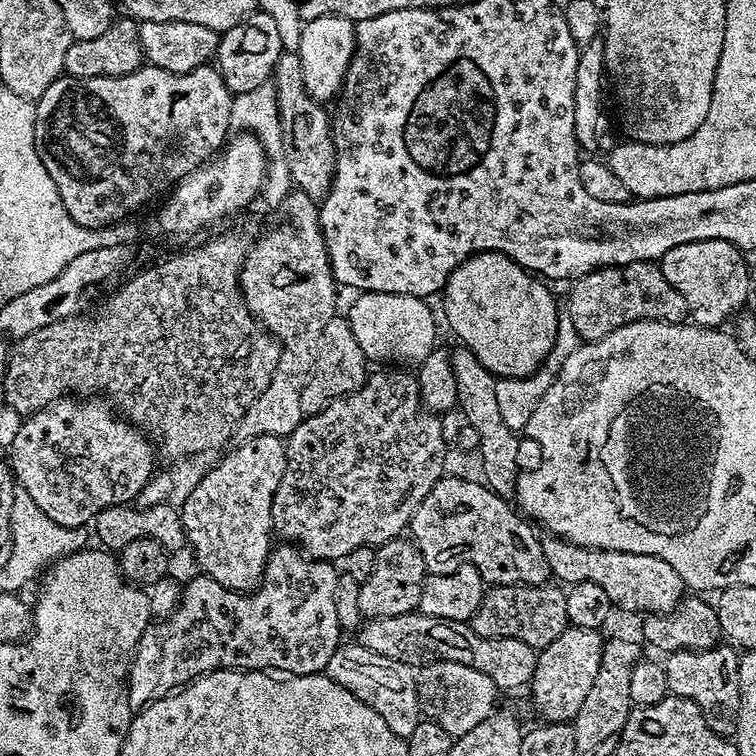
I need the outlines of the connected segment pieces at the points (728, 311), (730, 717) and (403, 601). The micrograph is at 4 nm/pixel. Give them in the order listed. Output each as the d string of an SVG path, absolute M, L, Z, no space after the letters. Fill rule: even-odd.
M703 240L674 246L658 263L662 274L666 274L666 282L686 298L691 323L702 328L720 328L748 300L748 264L744 260L745 253L730 242Z
M732 646L667 653L663 665L668 691L697 704L713 728L723 729L723 724L733 723L740 709L740 658L741 653Z
M408 538L388 540L376 548L377 558L370 578L360 582L358 604L365 618L394 618L398 614L415 612L419 609L424 581L429 575L419 546Z

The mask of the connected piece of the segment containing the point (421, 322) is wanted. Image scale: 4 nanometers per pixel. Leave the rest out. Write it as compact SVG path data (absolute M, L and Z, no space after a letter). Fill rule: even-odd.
M360 292L352 304L352 313L347 313L348 325L354 330L354 338L358 338L358 346L362 346L364 355L369 361L376 360L414 360L421 362L437 347L436 316L427 299L418 296L399 296L393 292Z

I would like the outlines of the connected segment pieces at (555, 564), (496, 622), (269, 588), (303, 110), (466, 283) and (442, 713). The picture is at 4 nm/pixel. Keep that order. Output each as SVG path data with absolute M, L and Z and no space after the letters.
M551 534L541 535L540 542L551 575L561 585L598 582L617 609L625 608L628 612L639 614L675 612L686 595L684 579L678 570L674 570L674 566L670 566L670 562L662 562L662 558L654 558L650 554L630 554L622 550L587 548Z
M552 582L542 585L495 585L485 591L470 623L474 634L482 634L482 638L518 638L518 642L526 642L526 646L539 650L550 646L558 634L569 628L567 597L567 591Z
M280 542L271 549L268 560L265 562L263 580L259 587L253 591L236 591L234 589L223 588L214 578L205 574L197 574L192 581L184 588L184 593L180 596L180 605L172 612L169 620L153 622L148 625L148 629L142 634L138 642L136 652L132 656L132 666L128 669L128 701L133 710L139 710L148 704L160 700L173 690L179 690L186 684L192 683L200 676L207 676L210 672L223 672L225 670L271 670L276 674L287 674L288 676L315 676L318 670L327 669L330 658L341 647L342 629L338 622L338 610L334 607L334 594L336 593L336 582L338 579L337 565L327 560L314 560L307 552L301 550L291 542Z
M284 51L280 55L280 61L276 63L274 85L284 143L283 162L289 167L293 185L305 192L311 200L322 202L332 189L332 179L336 173L336 147L332 141L329 109L327 112L324 109L327 107L306 90L299 52Z
M479 252L458 265L444 283L444 312L448 315L453 334L461 340L460 344L475 352L482 366L486 366L492 375L505 378L531 376L550 354L562 315L561 309L556 309L556 300L547 287L551 288L543 279L534 278L527 268L515 264L509 256L500 252Z
M445 660L432 661L417 671L416 692L419 694L421 715L444 728L453 738L469 733L479 722L492 715L496 698L500 695L494 680L480 670Z

